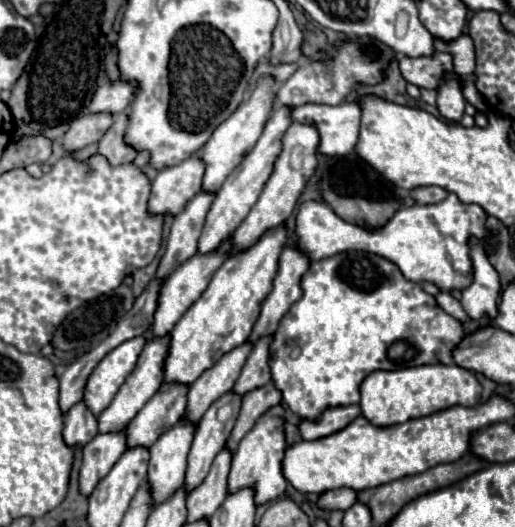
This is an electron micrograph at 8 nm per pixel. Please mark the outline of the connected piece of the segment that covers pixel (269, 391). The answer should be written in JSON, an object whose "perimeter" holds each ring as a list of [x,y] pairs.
{"perimeter":[[[270,380],[268,384],[260,386],[260,388],[254,388],[250,392],[244,394],[244,400],[242,400],[242,410],[240,410],[240,416],[236,420],[236,426],[230,434],[230,440],[228,440],[228,448],[232,448],[232,452],[236,452],[238,448],[238,442],[244,438],[244,434],[252,428],[252,424],[270,408],[270,406],[276,406],[278,402],[282,400],[282,392],[274,386],[274,382]]]}

